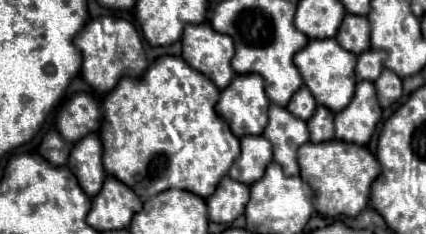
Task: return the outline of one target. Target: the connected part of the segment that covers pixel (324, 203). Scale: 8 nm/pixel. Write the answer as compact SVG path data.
M340 140L302 144L298 148L298 164L300 164L300 178L304 178L304 182L308 182L314 190L316 212L330 218L358 216L368 204L372 182L380 174L378 160L364 146Z

